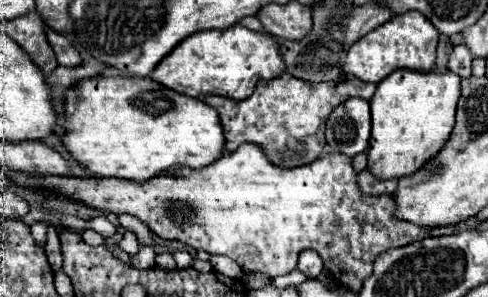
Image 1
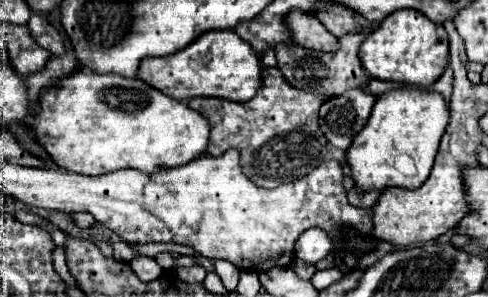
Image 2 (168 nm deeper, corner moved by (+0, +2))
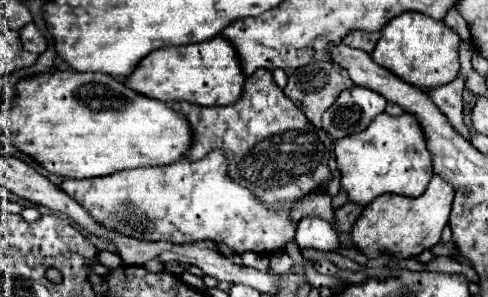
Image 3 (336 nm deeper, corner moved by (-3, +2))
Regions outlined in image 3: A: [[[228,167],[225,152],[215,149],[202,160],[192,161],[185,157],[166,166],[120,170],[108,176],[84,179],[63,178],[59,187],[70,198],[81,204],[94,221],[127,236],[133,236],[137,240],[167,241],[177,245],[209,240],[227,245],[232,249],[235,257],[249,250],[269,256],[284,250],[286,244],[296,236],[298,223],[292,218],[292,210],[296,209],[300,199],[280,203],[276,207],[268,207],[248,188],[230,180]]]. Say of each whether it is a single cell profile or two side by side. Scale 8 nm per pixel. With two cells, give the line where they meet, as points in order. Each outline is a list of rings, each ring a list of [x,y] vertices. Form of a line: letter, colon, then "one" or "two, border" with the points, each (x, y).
A: one

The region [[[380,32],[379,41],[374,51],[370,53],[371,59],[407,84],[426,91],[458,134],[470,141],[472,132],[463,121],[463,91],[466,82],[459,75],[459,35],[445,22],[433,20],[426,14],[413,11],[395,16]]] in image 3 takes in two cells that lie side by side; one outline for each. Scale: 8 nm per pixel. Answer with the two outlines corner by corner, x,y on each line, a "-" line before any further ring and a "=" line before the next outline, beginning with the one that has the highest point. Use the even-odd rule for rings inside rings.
409,11
395,16
380,32
379,41
370,53
371,59
407,84
428,91
449,84
459,75
459,35
445,22
=
457,75
457,78
449,82
449,84
428,90
426,94
428,94
435,106
441,110
441,113
446,116
447,121
457,130
458,134
470,141
472,132
463,121
465,83
464,78

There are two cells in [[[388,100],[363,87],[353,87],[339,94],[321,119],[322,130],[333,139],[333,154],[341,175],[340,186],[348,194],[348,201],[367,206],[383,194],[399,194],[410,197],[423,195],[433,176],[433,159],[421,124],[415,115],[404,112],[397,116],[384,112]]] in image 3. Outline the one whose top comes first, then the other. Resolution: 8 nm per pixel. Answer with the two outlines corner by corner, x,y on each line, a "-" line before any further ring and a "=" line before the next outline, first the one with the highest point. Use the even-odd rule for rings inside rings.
359,86
344,90
323,113
322,130
333,141
362,132
378,114
384,112
387,103
388,100
374,90
=
382,112
362,132
333,141
333,154
341,175
340,186
348,194
348,201
367,206
383,194
399,194
410,197
423,195
433,176
433,159
421,124
415,115
404,112
397,116

